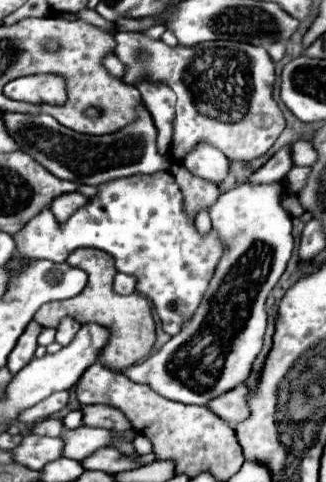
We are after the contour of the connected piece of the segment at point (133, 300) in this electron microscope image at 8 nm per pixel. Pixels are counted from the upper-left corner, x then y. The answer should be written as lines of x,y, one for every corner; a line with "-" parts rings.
78,248
78,252
72,252
68,257
68,264
72,267
80,268
88,274
88,284
86,288
74,296
58,302
44,304
33,317
40,326
45,328
56,328
58,320
62,316
74,316
80,324
84,322
96,322
102,324
110,330
110,340
100,354
100,362
112,370
122,370
128,368
130,364
136,364
138,360
146,358
154,346
156,334
154,334
154,320
150,314
150,304
144,296
140,294
130,294
130,296
118,296
112,290
112,278
116,274
114,260
108,252
94,250
94,248

